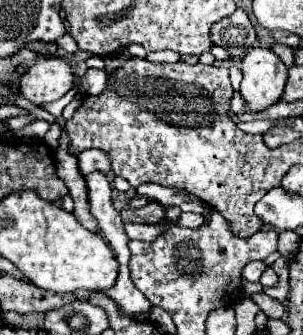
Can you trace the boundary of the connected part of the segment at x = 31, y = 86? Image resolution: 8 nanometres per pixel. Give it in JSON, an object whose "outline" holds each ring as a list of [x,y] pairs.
{"outline":[[[37,58],[19,78],[21,96],[33,104],[55,102],[73,86],[73,68],[61,58]]]}

